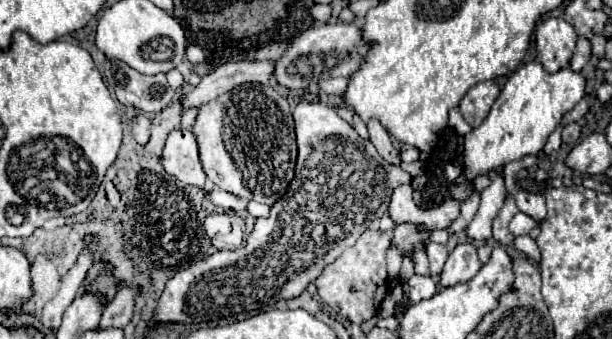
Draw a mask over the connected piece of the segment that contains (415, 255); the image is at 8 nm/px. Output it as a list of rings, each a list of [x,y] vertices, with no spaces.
[[[403,222],[393,228],[391,246],[401,252],[403,258],[411,258],[415,264],[415,274],[429,274],[429,260],[427,260],[427,244],[433,230],[425,224]]]

